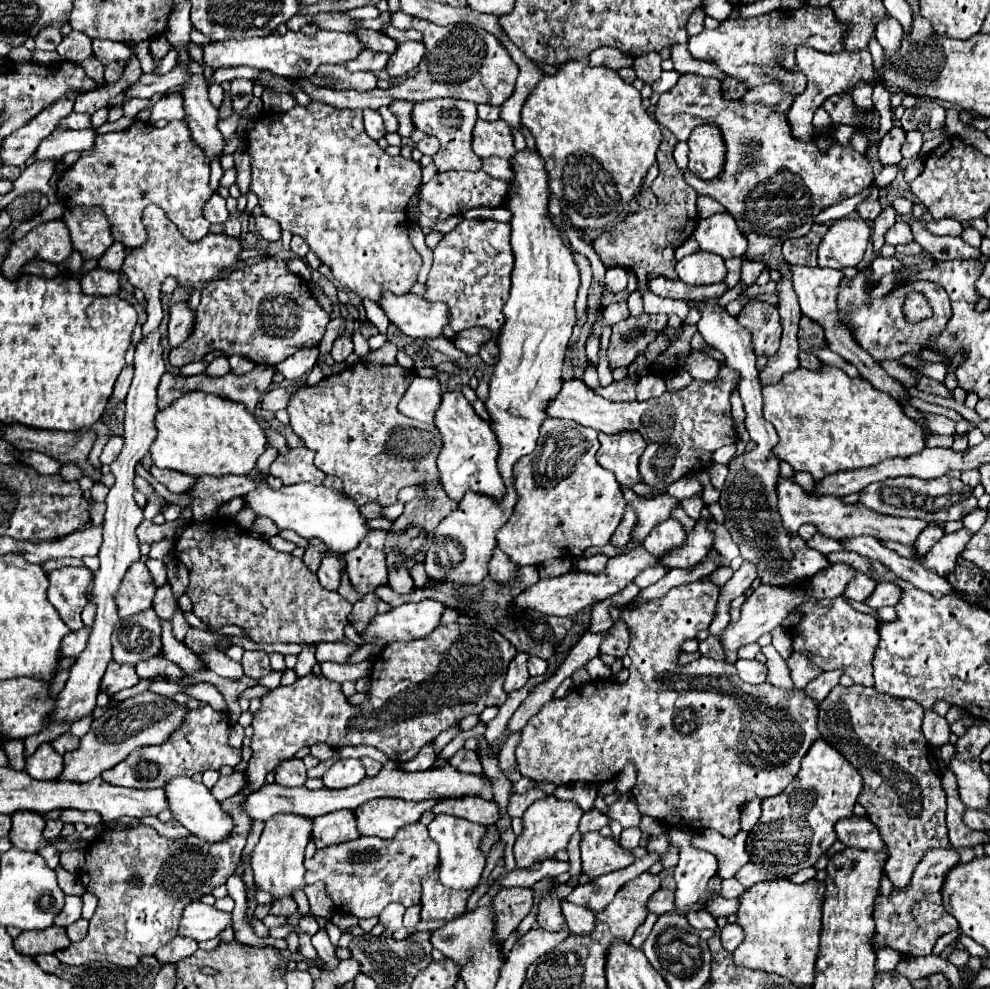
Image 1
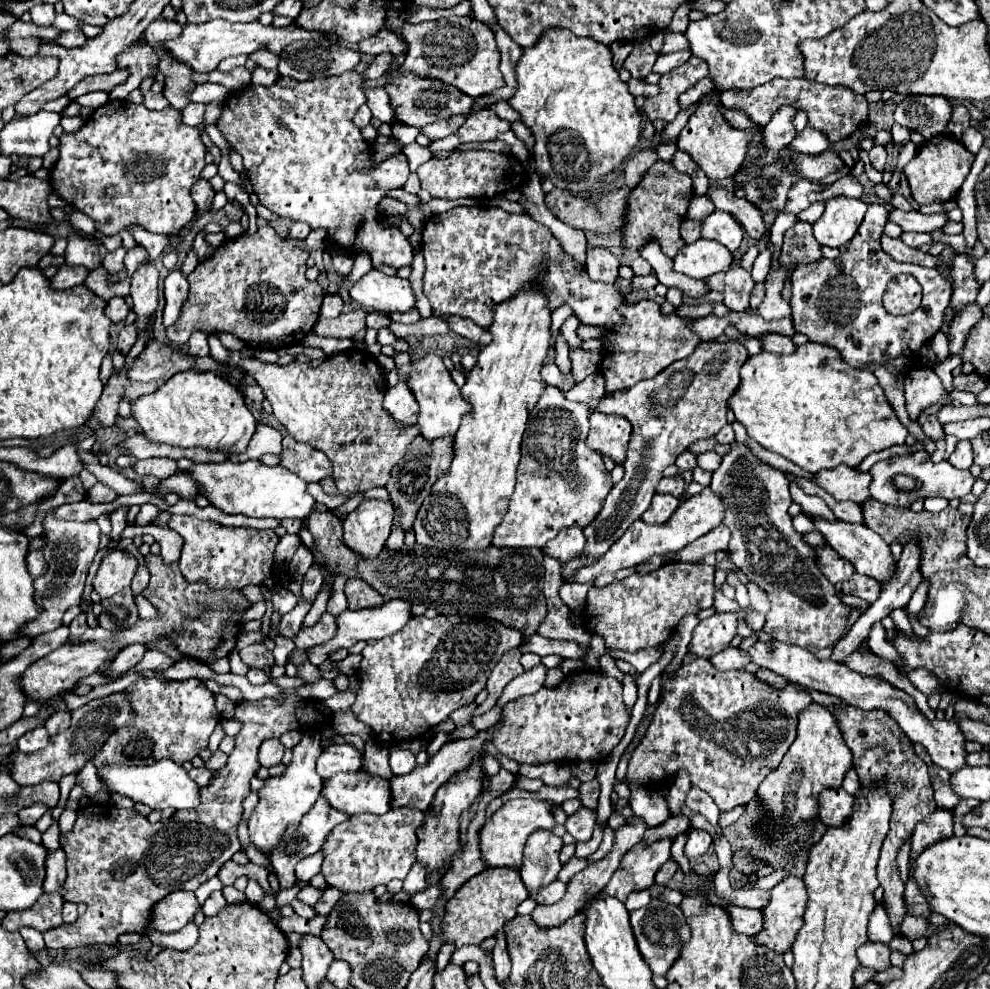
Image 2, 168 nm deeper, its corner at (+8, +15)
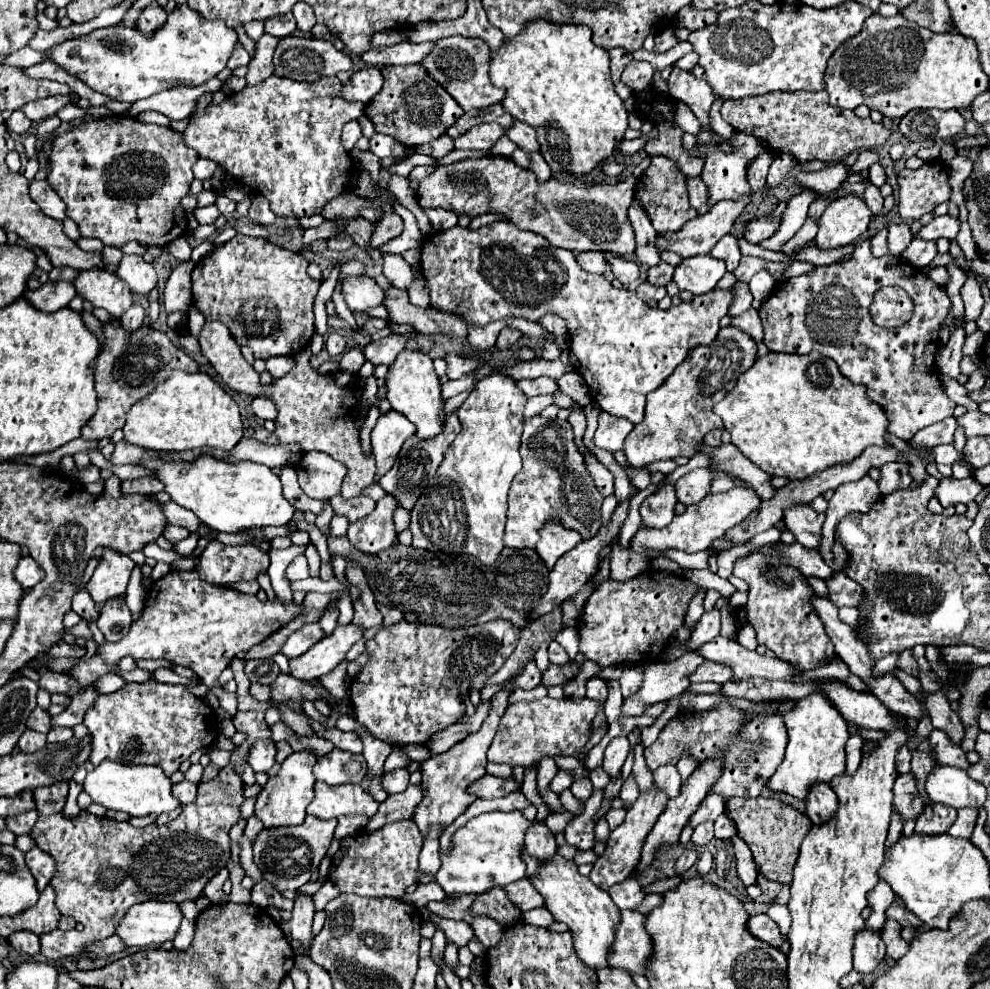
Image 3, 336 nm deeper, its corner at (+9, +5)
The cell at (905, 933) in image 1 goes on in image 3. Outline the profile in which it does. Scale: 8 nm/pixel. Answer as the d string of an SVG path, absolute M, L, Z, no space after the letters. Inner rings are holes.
M926 804L926 810L916 820L916 832L920 834L942 834L956 820L956 810L942 804Z

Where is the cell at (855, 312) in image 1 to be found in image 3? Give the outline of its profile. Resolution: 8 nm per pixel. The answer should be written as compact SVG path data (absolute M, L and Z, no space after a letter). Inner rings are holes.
M862 240L856 244L856 250L850 260L840 260L830 266L818 266L808 274L778 282L770 298L764 300L764 304L760 306L760 320L764 328L764 344L768 346L768 350L786 352L786 354L808 354L812 350L818 350L824 356L832 358L838 364L840 372L850 382L864 384L868 388L866 390L868 398L878 406L882 406L888 418L886 430L908 442L918 430L952 416L956 408L956 404L944 394L942 382L934 366L934 354L940 346L938 330L950 306L952 304L944 288L930 282L930 278L926 278L922 270L904 268L902 258L894 258L894 256L874 258L870 252L870 240ZM884 286L900 286L906 292L910 292L910 298L914 300L914 316L910 318L910 322L894 330L880 328L870 318L872 298Z

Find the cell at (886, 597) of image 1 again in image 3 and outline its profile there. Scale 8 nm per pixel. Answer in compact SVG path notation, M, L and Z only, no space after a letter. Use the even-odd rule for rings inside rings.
M838 572L826 580L828 586L828 598L838 608L840 606L858 606L862 602L862 586L854 580L850 580L846 574Z

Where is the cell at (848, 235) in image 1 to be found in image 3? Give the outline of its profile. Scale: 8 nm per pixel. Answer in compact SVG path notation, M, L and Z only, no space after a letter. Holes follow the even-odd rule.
M846 194L834 198L820 216L820 228L816 234L816 244L820 250L842 248L860 240L868 230L872 220L872 210L856 194Z

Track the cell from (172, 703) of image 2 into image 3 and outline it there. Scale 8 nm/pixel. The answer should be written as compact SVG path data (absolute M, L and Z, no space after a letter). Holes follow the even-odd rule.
M146 680L140 684L124 684L120 690L112 694L104 694L96 698L96 702L86 710L84 726L92 736L92 754L90 762L98 766L104 758L112 758L124 764L152 764L160 766L168 776L180 768L184 760L198 748L210 748L218 738L218 720L214 710L200 698L194 698L186 686L162 684L156 680Z

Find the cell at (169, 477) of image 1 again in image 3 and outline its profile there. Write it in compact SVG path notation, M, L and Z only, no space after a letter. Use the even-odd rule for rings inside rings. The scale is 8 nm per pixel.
M146 476L138 480L124 480L120 484L122 494L142 494L142 496L154 496L156 492L162 492L164 486L156 476Z

